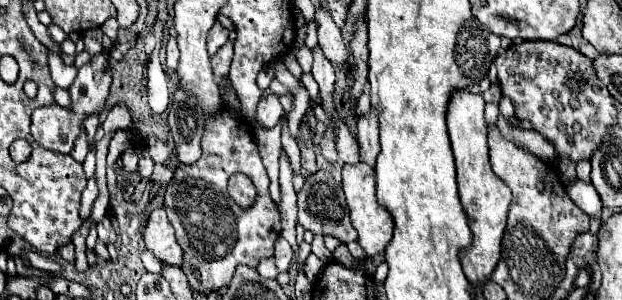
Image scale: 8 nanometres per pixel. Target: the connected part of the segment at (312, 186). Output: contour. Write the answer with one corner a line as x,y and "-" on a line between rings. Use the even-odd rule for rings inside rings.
315,171
313,175
309,175
305,179
303,189
299,191
299,217
297,217
297,221
305,229
313,231
315,235
317,233
319,235
333,235
333,237
337,237
343,243
349,243
349,241
357,239
357,229
351,225
343,189
333,179
333,175
329,171

